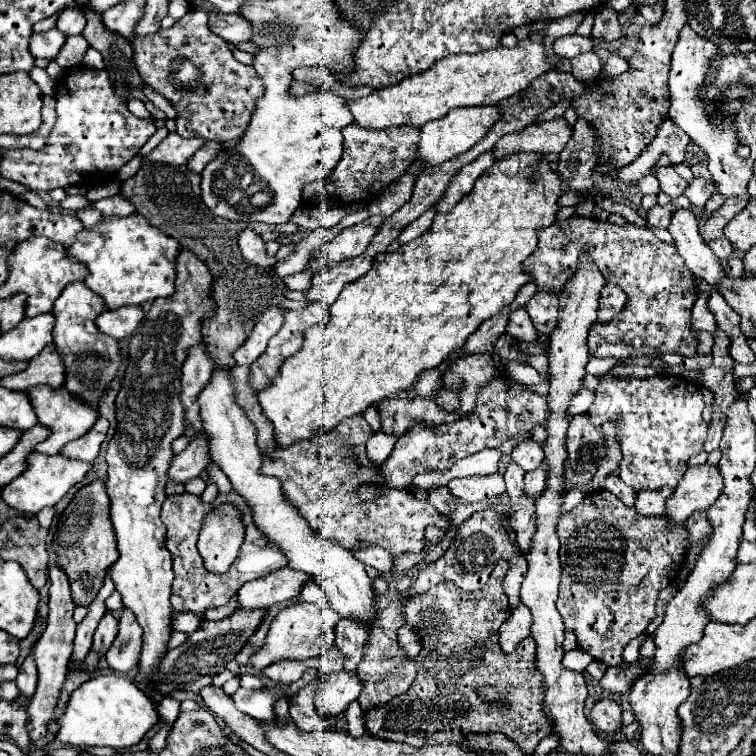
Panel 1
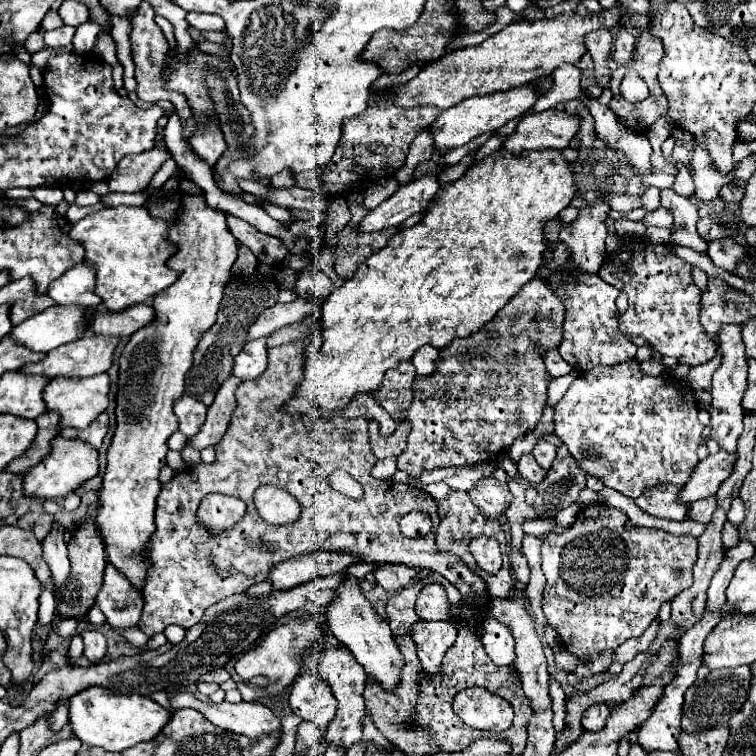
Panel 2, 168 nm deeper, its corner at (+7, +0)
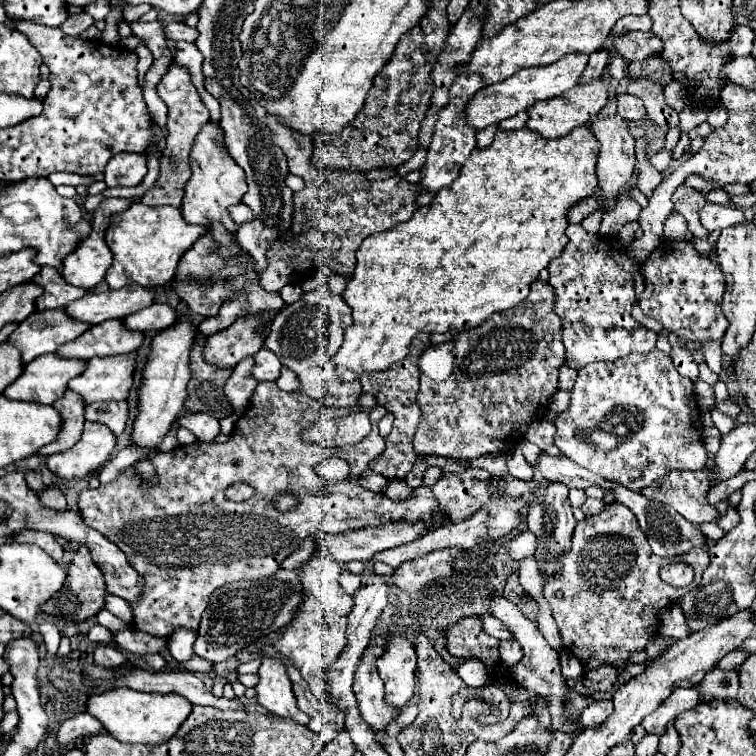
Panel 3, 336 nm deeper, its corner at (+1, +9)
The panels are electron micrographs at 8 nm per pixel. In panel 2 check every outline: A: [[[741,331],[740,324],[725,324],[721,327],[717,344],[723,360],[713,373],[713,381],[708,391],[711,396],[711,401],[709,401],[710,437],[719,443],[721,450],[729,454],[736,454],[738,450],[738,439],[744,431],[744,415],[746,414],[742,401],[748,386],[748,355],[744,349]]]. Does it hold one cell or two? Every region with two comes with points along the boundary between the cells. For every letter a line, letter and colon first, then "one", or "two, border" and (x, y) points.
A: one

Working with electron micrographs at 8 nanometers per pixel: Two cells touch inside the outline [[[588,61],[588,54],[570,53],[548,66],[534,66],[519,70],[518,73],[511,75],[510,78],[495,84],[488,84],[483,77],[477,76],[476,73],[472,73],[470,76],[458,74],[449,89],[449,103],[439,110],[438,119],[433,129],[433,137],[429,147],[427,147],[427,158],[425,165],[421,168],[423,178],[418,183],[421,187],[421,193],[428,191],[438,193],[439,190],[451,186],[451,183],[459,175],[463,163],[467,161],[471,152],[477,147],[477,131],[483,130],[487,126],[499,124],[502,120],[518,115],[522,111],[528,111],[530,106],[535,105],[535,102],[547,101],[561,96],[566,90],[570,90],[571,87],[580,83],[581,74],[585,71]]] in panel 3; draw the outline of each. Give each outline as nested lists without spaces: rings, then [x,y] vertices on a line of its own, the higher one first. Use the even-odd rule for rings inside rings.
[[[570,53],[562,56],[557,62],[548,66],[534,66],[519,70],[510,78],[489,84],[475,93],[475,97],[468,102],[464,114],[467,116],[468,126],[472,129],[483,130],[487,126],[499,124],[502,120],[511,118],[522,111],[528,111],[535,102],[551,100],[564,94],[566,90],[580,83],[581,74],[589,61],[588,54]]]
[[[472,73],[470,76],[458,74],[449,89],[449,103],[439,110],[438,119],[433,129],[433,137],[427,147],[427,158],[425,165],[421,168],[423,178],[418,183],[421,193],[446,189],[456,180],[461,171],[463,163],[467,161],[471,152],[477,147],[476,133],[478,130],[468,126],[467,116],[464,110],[468,102],[475,97],[475,93],[487,87],[489,84],[483,77]]]

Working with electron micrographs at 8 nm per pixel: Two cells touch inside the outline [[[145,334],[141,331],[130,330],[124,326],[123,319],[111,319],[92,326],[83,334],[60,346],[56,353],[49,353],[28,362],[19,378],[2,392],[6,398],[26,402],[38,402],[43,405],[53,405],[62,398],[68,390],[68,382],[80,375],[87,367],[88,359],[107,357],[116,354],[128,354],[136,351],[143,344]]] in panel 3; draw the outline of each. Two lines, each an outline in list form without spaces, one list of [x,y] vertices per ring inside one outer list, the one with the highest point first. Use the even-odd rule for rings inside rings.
[[[111,319],[66,342],[57,349],[56,354],[80,359],[128,354],[143,344],[143,338],[143,332],[124,326],[123,319]]]
[[[49,353],[28,362],[19,378],[2,392],[6,398],[26,402],[38,402],[43,405],[53,405],[62,398],[68,390],[68,382],[80,375],[86,369],[88,359],[64,358],[63,355]]]

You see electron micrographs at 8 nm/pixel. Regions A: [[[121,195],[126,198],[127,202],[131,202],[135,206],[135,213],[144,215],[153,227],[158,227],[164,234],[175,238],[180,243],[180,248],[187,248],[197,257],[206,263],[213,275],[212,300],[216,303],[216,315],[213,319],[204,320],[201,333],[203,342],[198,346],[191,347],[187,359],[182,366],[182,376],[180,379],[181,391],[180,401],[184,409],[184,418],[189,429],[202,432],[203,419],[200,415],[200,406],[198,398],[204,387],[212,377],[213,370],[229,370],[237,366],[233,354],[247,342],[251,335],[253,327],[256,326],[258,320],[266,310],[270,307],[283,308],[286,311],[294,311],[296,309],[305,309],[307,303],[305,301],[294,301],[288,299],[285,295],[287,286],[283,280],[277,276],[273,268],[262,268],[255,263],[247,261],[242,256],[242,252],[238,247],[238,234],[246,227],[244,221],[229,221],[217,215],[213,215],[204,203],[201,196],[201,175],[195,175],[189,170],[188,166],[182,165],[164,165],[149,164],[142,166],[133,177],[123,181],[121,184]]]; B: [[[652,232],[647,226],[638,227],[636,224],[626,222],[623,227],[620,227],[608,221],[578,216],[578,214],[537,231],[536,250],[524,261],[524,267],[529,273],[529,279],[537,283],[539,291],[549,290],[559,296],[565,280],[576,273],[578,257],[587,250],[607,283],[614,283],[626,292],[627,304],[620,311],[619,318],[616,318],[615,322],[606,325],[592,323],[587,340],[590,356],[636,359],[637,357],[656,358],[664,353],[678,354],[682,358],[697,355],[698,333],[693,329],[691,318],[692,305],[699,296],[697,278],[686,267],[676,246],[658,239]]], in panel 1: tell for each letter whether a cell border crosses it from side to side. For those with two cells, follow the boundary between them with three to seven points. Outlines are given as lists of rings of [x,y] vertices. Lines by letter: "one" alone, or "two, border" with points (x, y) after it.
A: two, border (203, 342), (204, 353), (211, 360), (212, 366), (215, 369)
B: one

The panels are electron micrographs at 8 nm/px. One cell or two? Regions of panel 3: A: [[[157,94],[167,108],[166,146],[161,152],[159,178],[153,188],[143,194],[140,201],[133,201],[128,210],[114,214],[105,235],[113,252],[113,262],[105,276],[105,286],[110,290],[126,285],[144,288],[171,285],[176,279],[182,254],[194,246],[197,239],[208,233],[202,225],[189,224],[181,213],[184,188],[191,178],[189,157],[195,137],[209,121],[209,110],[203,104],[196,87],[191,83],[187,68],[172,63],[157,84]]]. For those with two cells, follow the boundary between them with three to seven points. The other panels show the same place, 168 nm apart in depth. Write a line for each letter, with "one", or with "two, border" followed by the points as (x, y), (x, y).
A: two, border (140, 200), (142, 203), (152, 206), (170, 204), (179, 207)

